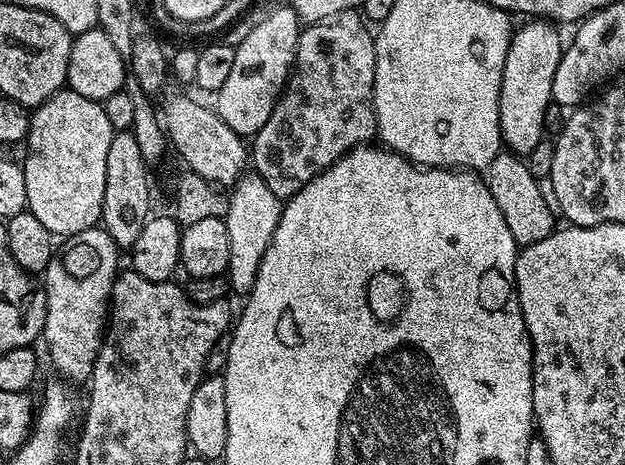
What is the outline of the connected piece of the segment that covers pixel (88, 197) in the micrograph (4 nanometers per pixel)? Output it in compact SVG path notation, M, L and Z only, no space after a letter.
M69 88L59 90L49 96L49 100L34 107L25 143L27 155L23 158L21 189L26 209L30 210L33 216L37 216L37 220L41 220L45 228L49 228L51 235L70 236L100 225L105 196L105 156L109 156L112 133L103 103L77 96L77 92Z

